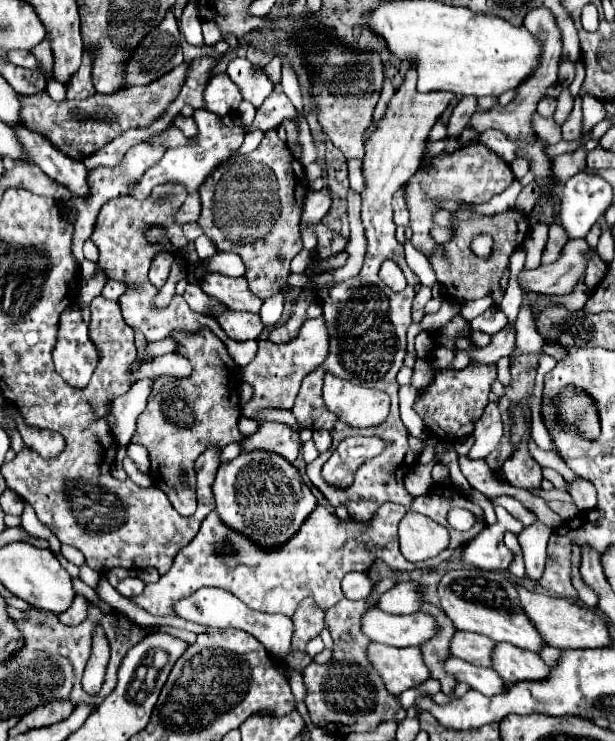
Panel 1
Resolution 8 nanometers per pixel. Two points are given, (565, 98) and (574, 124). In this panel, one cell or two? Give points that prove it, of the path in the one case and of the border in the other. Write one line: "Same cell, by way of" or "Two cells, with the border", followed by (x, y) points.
Two cells, with the border (562, 124), (569, 118), (569, 115), (571, 114), (571, 111), (574, 107), (574, 101)

